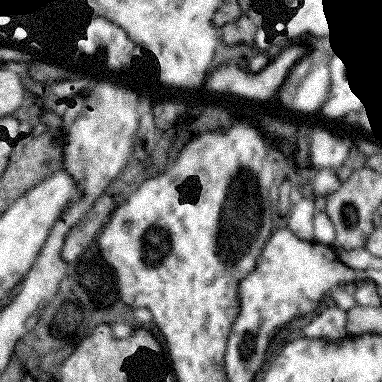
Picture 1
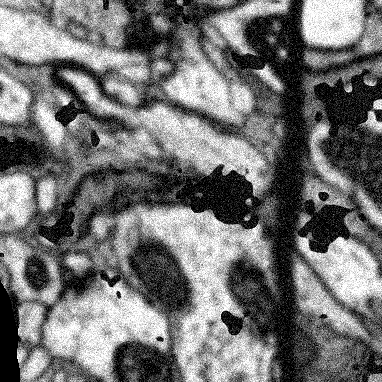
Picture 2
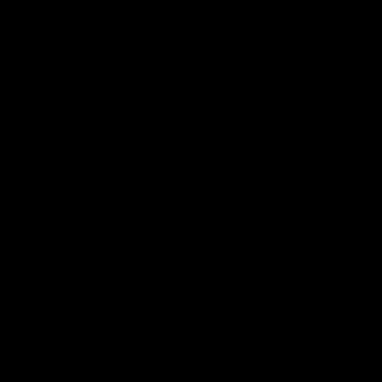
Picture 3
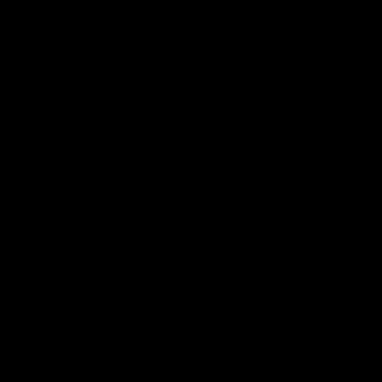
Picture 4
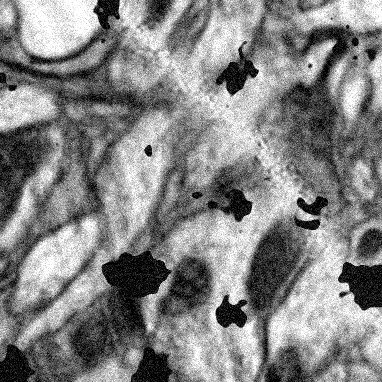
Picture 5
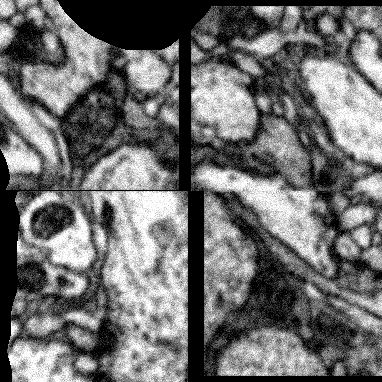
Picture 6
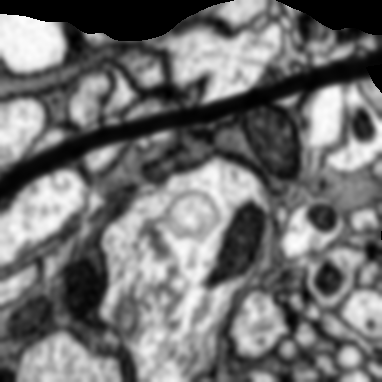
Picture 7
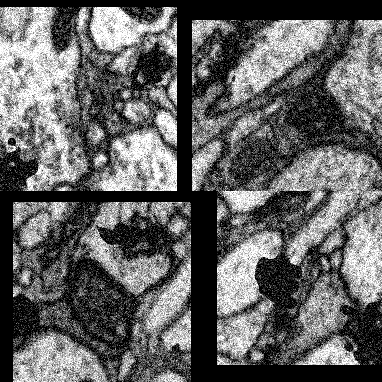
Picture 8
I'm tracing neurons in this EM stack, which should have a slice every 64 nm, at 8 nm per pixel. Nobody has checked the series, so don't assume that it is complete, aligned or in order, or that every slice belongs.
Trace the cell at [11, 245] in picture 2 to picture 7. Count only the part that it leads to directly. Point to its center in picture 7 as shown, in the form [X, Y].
[329, 278]

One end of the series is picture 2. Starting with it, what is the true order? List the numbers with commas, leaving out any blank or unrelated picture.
2, 5, 1, 7, 8, 6

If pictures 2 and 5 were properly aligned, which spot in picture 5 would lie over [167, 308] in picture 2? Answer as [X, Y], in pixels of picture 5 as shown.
[266, 309]

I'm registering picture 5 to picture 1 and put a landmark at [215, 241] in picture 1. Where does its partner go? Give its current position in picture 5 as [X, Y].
[252, 271]

